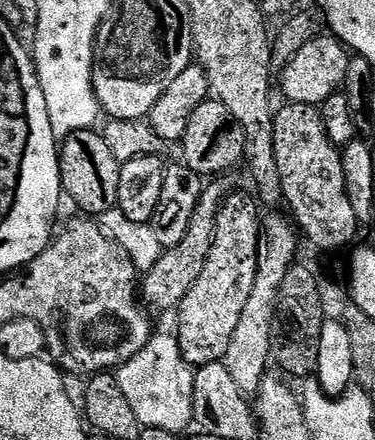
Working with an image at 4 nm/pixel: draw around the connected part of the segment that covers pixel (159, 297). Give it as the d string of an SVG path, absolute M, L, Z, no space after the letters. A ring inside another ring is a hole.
M222 180L214 182L203 189L200 200L189 211L188 218L190 223L186 226L186 231L182 234L182 239L174 247L167 249L161 256L158 263L152 269L145 271L144 277L140 282L140 290L144 295L145 301L155 306L158 310L170 310L182 305L184 296L192 292L192 284L200 280L200 272L204 272L204 264L208 260L208 252L214 243L214 229L216 228L216 216L222 207L222 201L226 199L228 187ZM143 290L143 291L142 291Z

